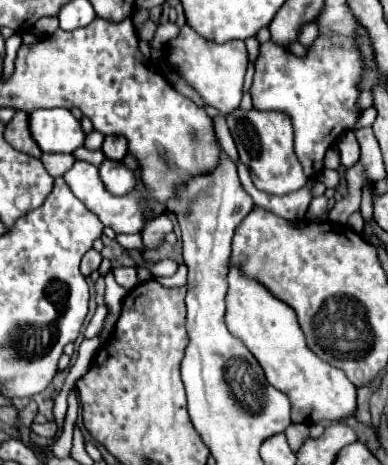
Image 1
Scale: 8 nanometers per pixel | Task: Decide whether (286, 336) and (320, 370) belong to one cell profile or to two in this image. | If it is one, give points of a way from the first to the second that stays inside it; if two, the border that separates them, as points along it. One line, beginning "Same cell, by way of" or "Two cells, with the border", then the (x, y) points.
Same cell, by way of (299, 352)

